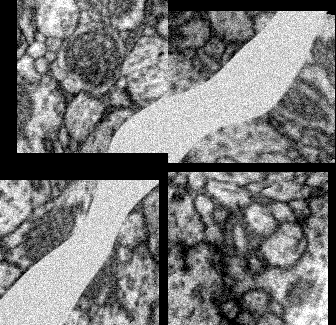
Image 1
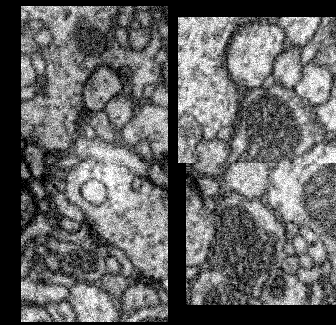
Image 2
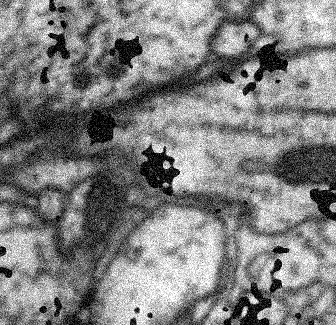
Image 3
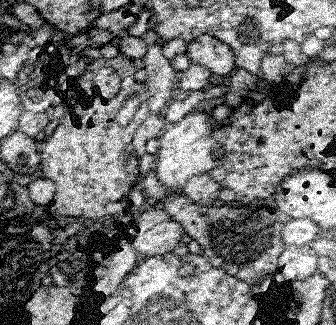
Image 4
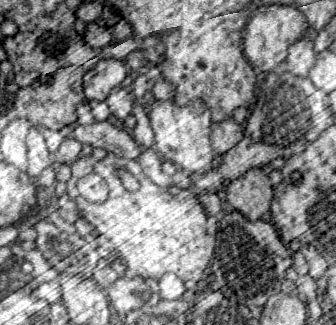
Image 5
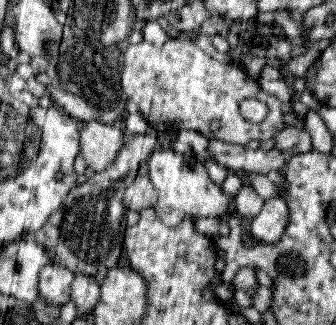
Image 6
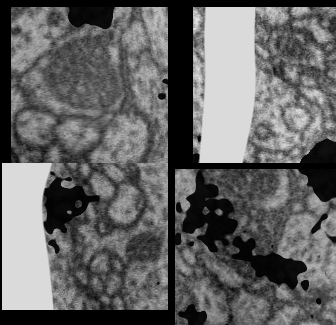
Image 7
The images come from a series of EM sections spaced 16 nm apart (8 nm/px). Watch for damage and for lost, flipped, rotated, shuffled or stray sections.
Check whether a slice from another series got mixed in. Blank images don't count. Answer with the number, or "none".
3

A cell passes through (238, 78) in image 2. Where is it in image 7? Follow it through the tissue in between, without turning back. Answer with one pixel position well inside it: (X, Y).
(129, 143)

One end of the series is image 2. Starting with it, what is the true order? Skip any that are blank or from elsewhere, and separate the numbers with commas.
2, 6, 7, 1, 5, 4

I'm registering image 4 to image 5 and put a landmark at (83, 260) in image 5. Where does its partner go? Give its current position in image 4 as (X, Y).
(35, 99)

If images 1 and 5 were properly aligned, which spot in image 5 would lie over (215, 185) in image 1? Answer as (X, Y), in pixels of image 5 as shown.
(132, 154)

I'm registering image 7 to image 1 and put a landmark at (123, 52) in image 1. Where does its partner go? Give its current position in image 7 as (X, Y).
(273, 235)

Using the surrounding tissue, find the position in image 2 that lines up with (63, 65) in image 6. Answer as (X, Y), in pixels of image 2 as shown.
(268, 260)

